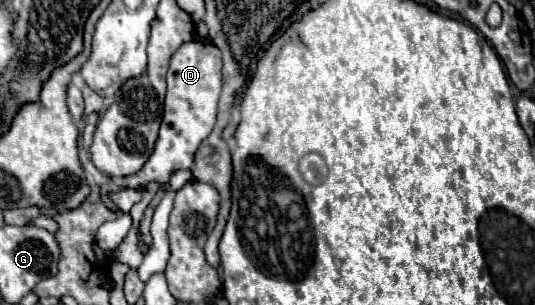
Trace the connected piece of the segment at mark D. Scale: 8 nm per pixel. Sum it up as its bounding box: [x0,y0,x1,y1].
[122,41,222,189]

